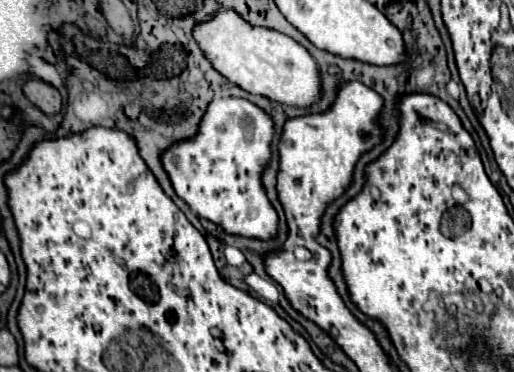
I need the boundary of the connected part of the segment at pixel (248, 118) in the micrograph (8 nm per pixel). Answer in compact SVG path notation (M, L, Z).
M218 97L212 99L208 109L204 111L196 135L190 139L174 141L166 151L160 153L160 161L172 181L176 195L186 201L196 215L222 225L224 231L232 235L270 239L276 235L278 215L262 189L260 175L270 159L272 135L272 119L262 109L240 97Z

